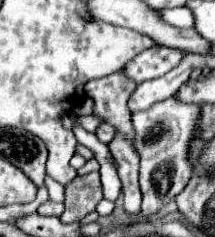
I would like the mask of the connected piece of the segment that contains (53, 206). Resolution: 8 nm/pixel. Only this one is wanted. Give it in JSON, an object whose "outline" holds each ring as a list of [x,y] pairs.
{"outline":[[[47,200],[47,202],[43,202],[43,204],[39,206],[37,212],[41,212],[43,216],[61,216],[63,204],[57,204],[57,202],[53,202],[53,200]]]}

